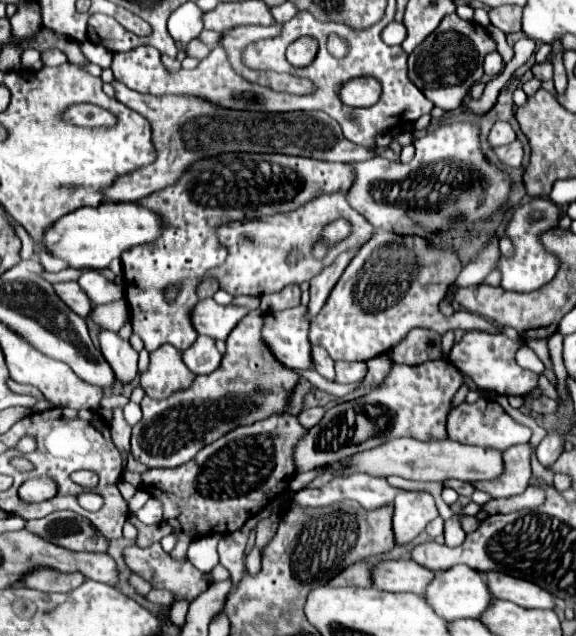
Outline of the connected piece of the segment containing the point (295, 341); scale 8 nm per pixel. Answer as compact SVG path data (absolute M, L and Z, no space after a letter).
M296 306L280 312L266 314L266 328L262 336L270 344L270 350L282 364L298 370L314 370L312 348L308 342L308 324L302 320L306 306Z

